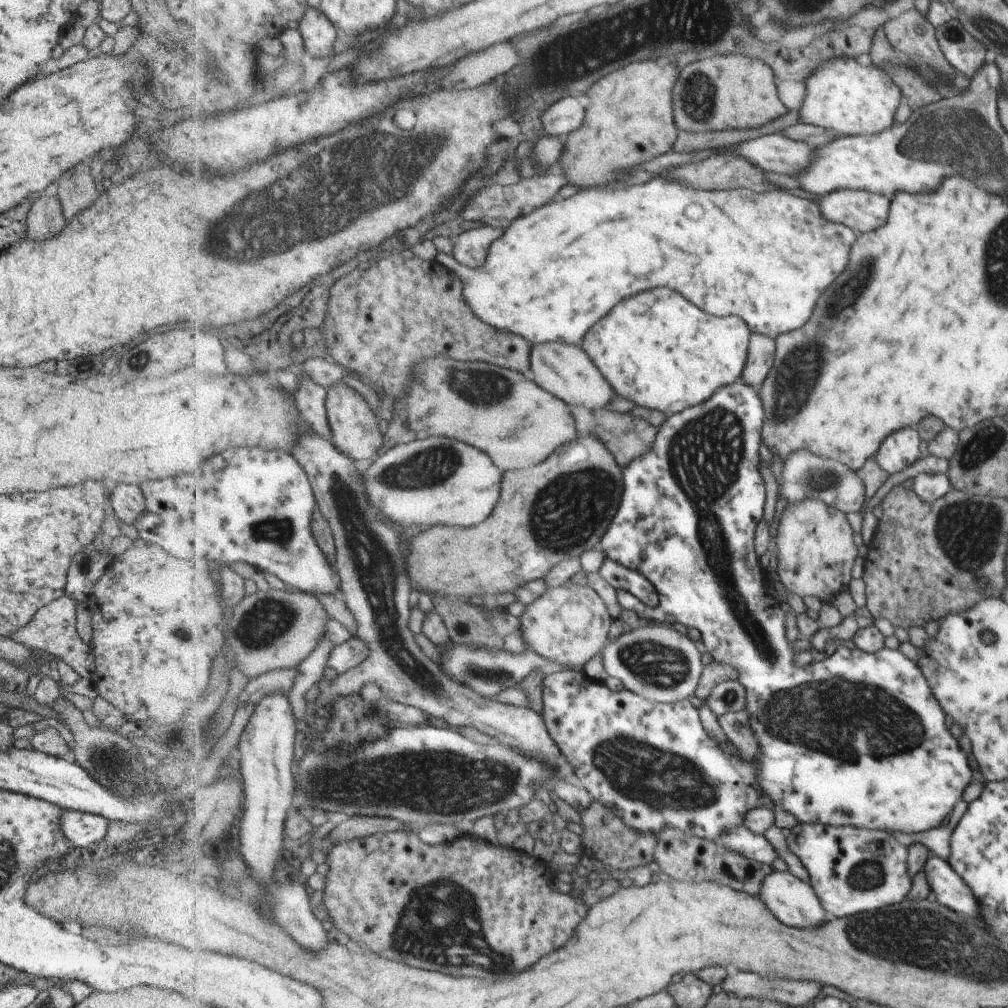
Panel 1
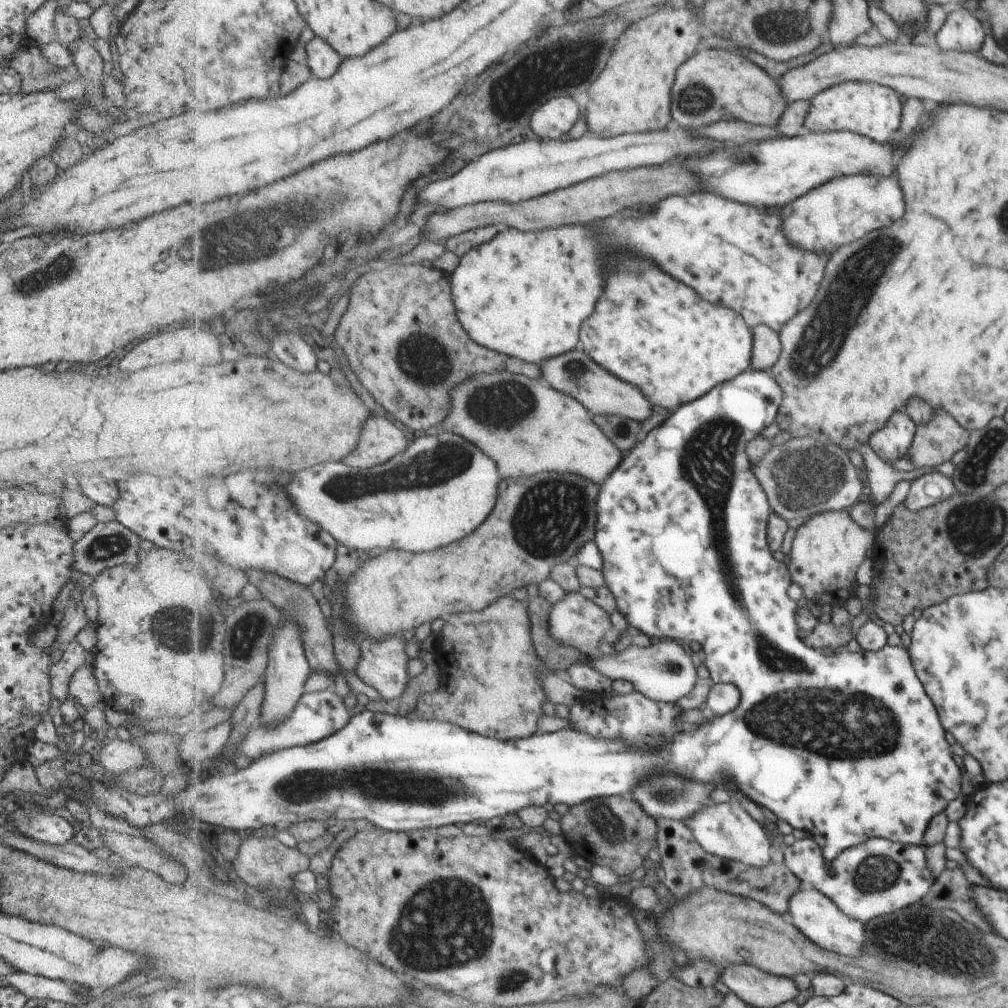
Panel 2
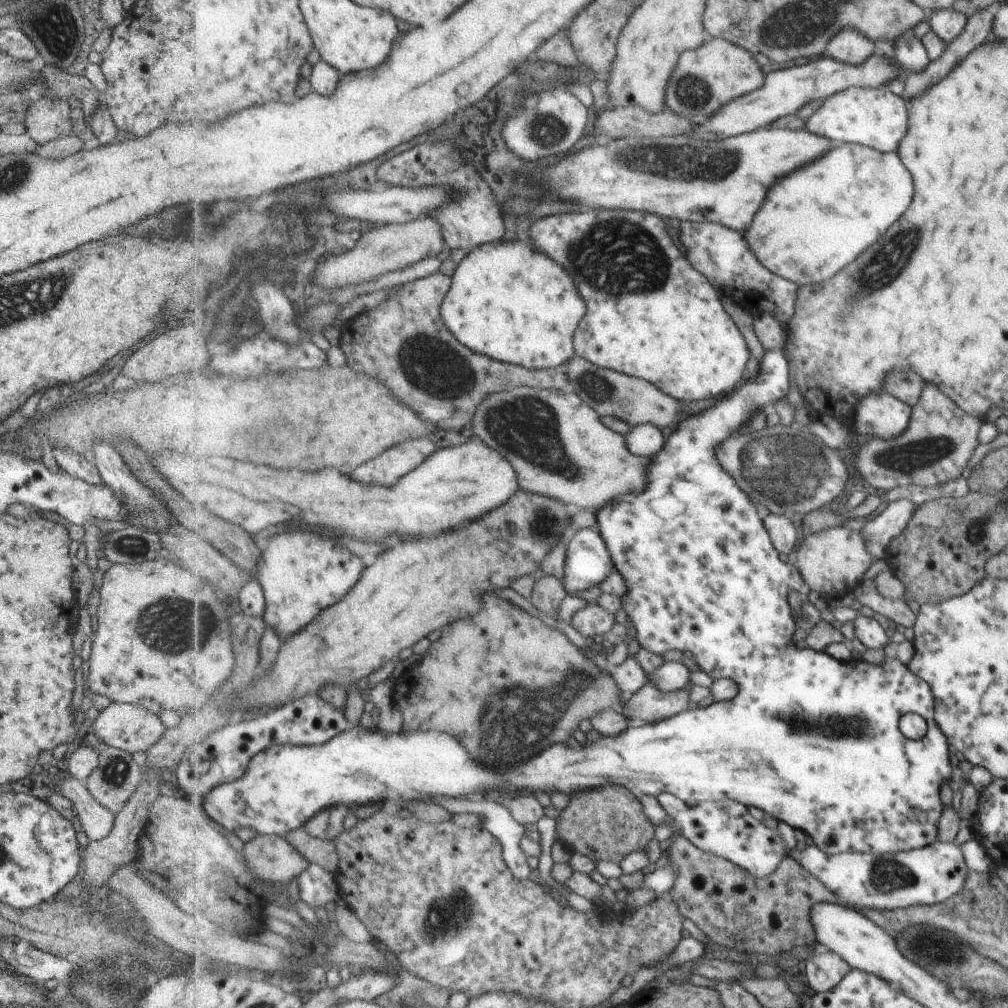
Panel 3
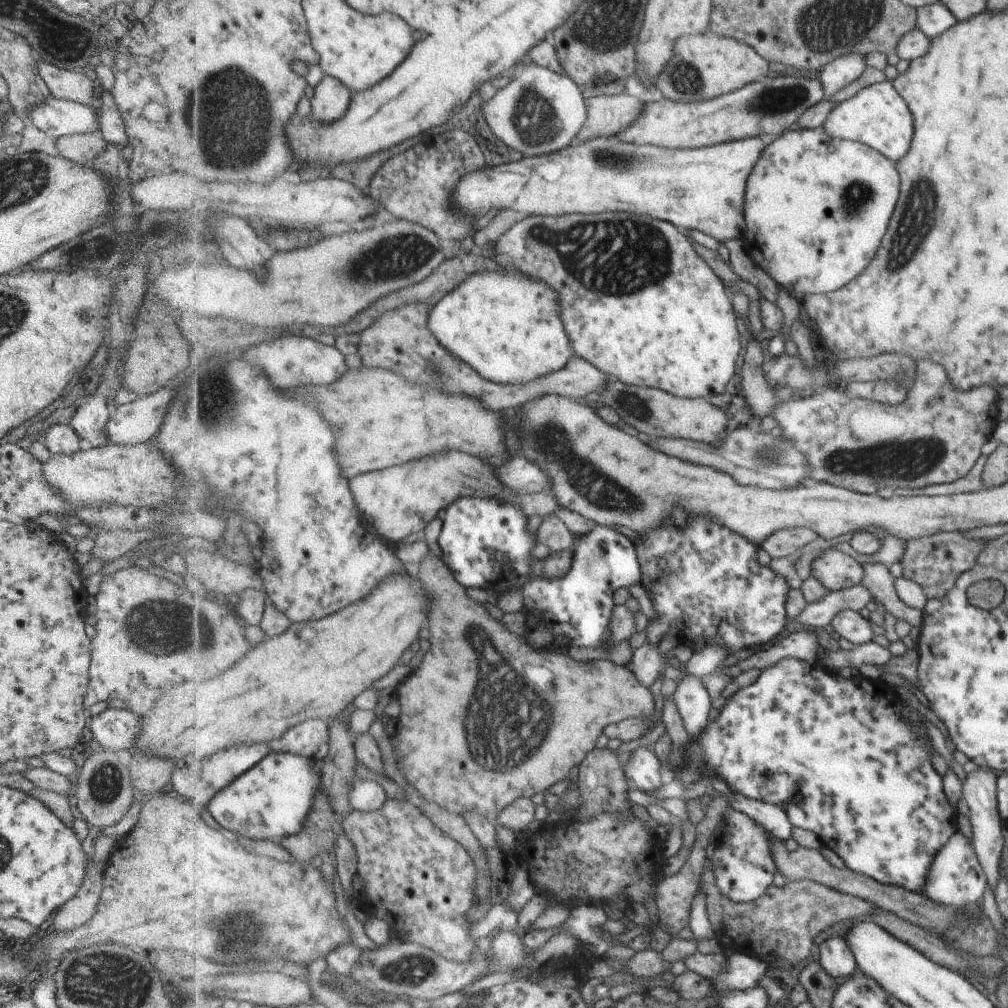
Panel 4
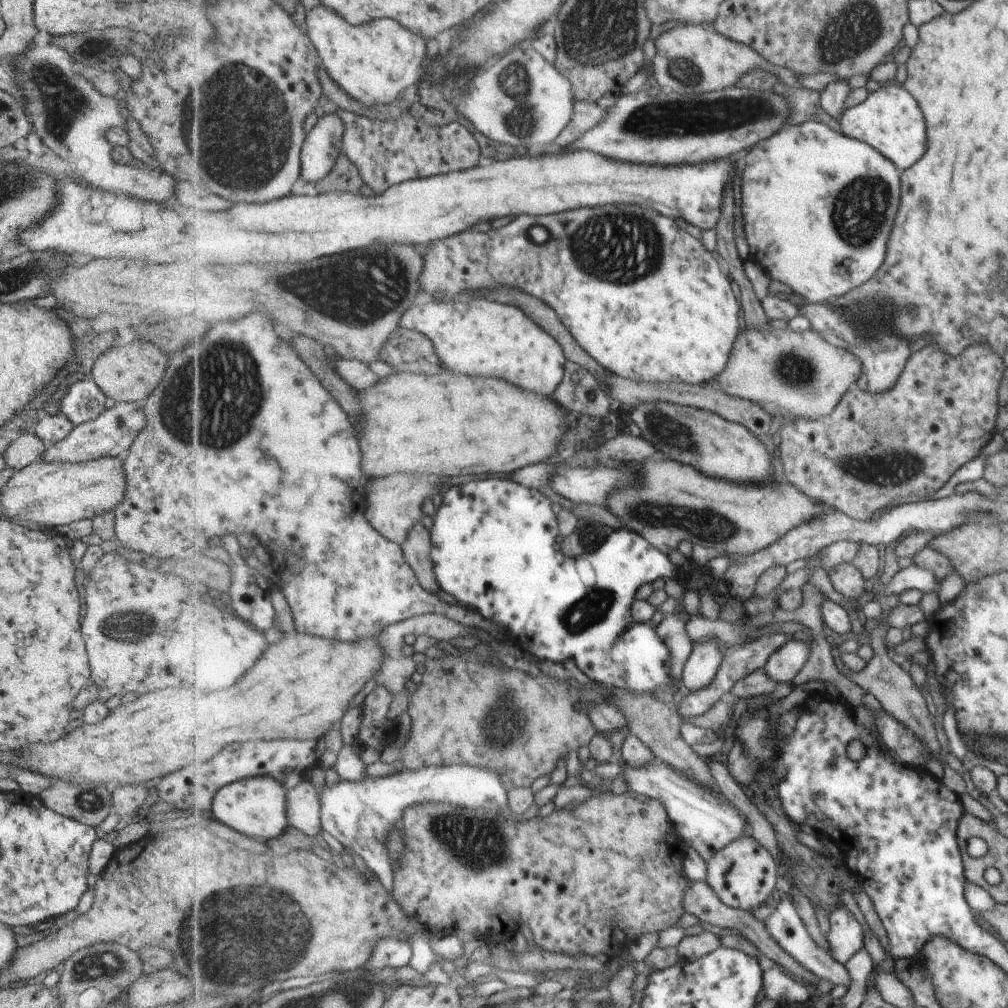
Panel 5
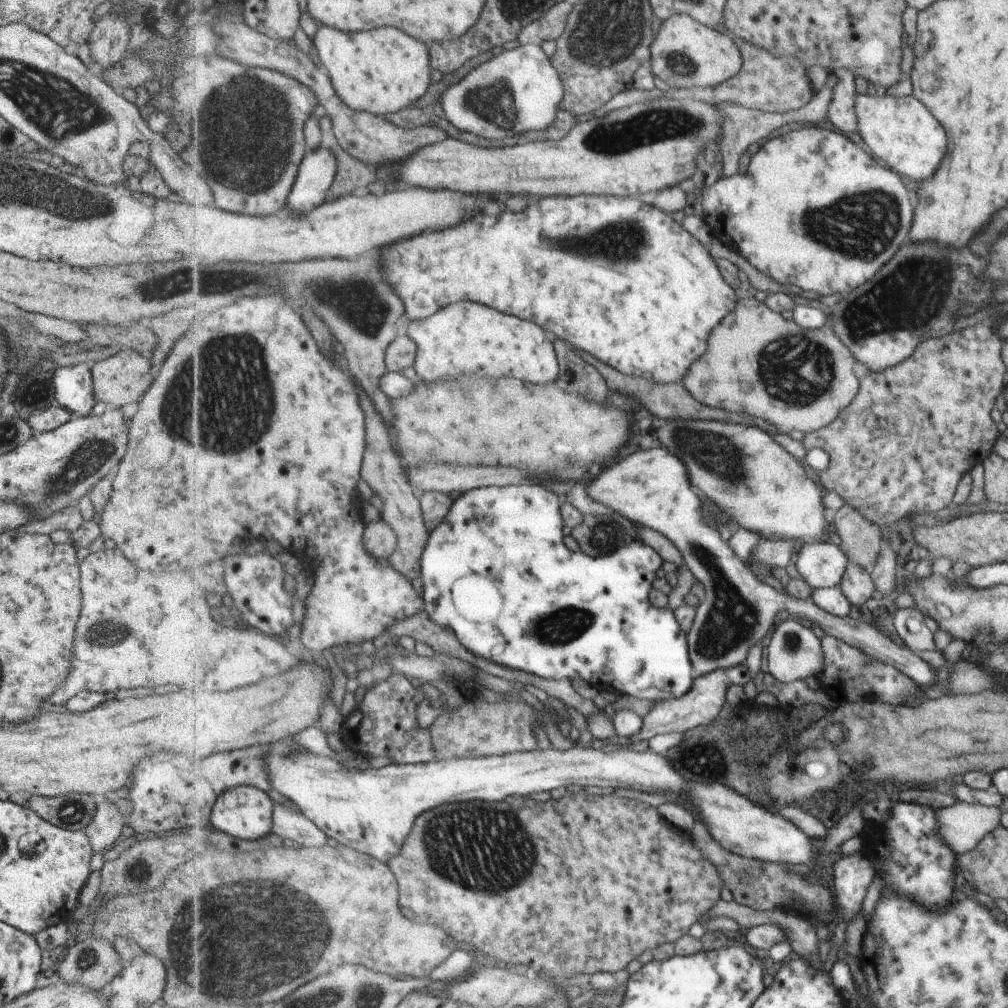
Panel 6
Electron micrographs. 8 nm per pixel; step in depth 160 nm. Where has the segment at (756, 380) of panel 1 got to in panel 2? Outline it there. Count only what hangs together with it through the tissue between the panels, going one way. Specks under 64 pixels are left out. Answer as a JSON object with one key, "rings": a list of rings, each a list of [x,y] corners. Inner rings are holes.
{"rings":[[[763,324],[753,328],[755,334],[754,370],[772,370],[783,354],[780,332]]]}

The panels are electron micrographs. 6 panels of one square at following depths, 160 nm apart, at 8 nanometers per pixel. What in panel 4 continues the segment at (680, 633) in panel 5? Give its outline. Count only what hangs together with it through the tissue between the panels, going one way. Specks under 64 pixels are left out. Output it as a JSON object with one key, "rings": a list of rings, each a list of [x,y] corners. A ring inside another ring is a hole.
{"rings":[[[644,643],[635,652],[626,664],[627,668],[638,678],[643,686],[652,687],[659,674],[668,666],[675,665],[670,653],[659,654],[657,645]]]}

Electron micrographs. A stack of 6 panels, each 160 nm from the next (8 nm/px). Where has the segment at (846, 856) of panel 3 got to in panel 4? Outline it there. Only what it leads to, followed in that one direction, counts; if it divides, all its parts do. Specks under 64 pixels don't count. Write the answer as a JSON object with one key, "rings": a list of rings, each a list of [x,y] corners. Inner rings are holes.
{"rings":[[[957,830],[951,840],[947,842],[947,846],[935,856],[933,864],[930,866],[929,877],[926,878],[926,885],[922,886],[920,897],[935,903],[949,907],[961,907],[975,903],[975,900],[981,898],[983,886],[985,886],[985,871],[976,854],[973,854],[972,846],[969,846],[969,841],[965,838],[961,831]]]}

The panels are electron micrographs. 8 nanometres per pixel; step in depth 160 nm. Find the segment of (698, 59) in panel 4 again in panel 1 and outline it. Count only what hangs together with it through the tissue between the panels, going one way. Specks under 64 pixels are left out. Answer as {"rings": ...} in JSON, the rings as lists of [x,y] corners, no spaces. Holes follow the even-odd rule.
{"rings":[[[735,53],[717,55],[687,66],[674,92],[676,125],[679,130],[693,134],[761,128],[789,112],[788,106],[782,101],[773,70],[754,57]]]}

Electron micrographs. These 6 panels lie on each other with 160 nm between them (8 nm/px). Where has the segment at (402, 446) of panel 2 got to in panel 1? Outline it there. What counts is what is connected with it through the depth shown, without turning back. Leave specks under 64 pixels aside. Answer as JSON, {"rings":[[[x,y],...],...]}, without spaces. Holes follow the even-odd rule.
{"rings":[[[341,381],[327,389],[326,407],[328,410],[328,419],[332,430],[331,439],[334,445],[354,458],[363,465],[375,459],[375,454],[379,452],[381,444],[383,444],[383,435],[379,432],[378,415],[371,410],[371,406],[367,404],[367,400],[363,398],[363,394],[359,394],[349,384]]]}

